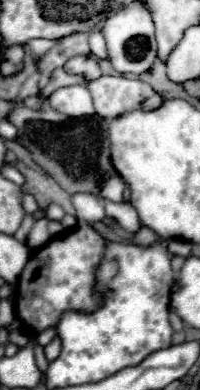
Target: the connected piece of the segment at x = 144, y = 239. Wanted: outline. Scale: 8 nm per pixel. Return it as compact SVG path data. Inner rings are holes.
M141 227L141 229L133 235L131 243L133 243L133 245L149 245L149 243L153 243L155 239L157 239L157 235L155 235L153 231L149 231L147 227Z

